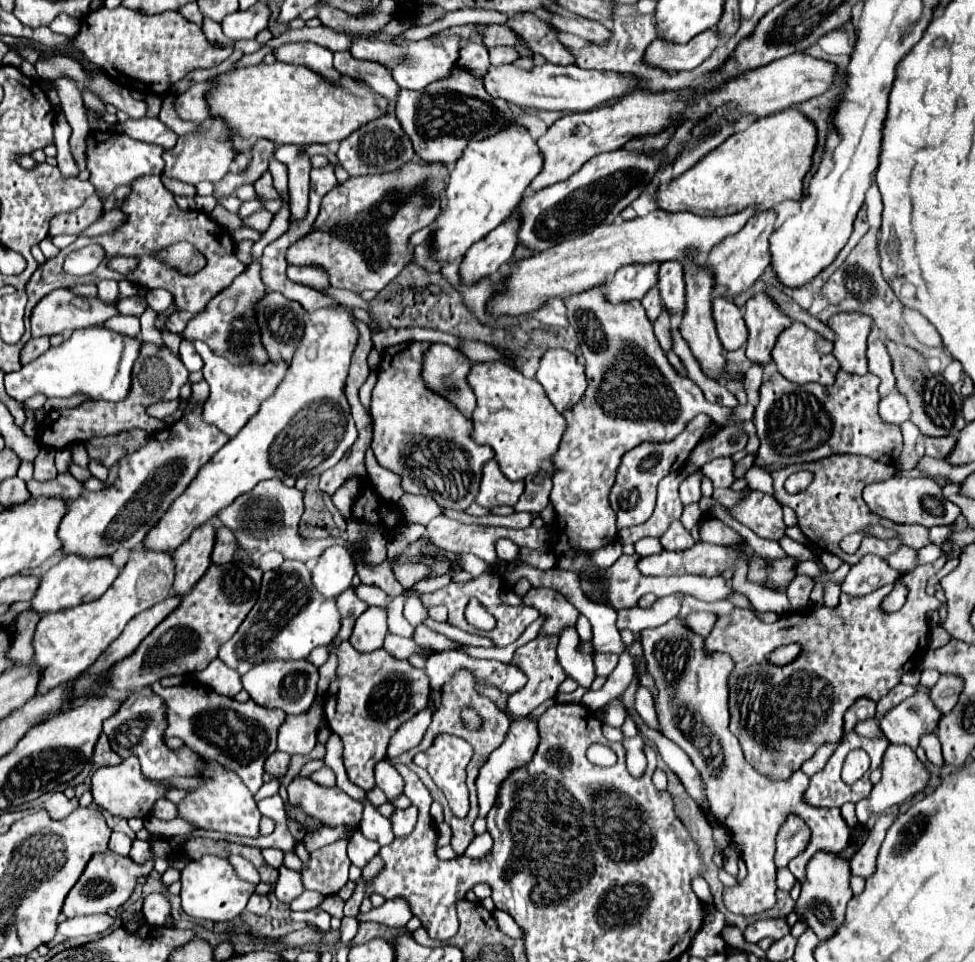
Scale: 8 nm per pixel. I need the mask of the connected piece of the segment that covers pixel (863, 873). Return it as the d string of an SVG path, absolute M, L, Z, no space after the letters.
M885 813L885 815L879 815L875 819L875 825L873 825L873 829L869 833L869 839L863 843L863 847L849 861L849 867L851 867L851 873L853 875L859 875L859 877L867 879L867 877L871 877L875 873L879 847L881 847L883 839L885 839L887 829L893 825L895 819L897 819L895 813Z

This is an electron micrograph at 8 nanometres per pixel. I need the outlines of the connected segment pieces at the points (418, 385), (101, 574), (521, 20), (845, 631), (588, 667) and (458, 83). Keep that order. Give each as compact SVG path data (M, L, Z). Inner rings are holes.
M413 341L413 343L389 347L383 353L383 359L379 363L379 379L371 393L371 415L373 415L373 429L375 429L371 447L381 467L403 477L403 489L407 493L419 495L419 479L421 479L423 481L421 485L431 493L431 497L435 497L435 501L441 507L465 511L477 497L481 471L483 471L483 465L493 459L493 449L473 443L473 439L469 439L469 419L461 415L461 411L457 411L457 407L451 401L447 401L443 395L431 391L425 385L421 377L421 369L423 369L425 351L429 347L431 347L429 341L423 341L423 343ZM413 447L419 447L419 451L425 453L425 457L417 457L417 467L413 465L415 461L413 453L419 453L419 451L417 449L413 451Z
M65 555L55 567L51 567L41 577L41 585L33 599L33 609L39 615L45 615L51 611L61 611L61 609L69 609L69 607L93 601L99 595L103 595L103 591L107 587L111 587L111 583L117 579L117 575L119 575L119 567L115 567L109 557L81 559L77 555Z
M515 13L507 19L507 27L529 47L531 53L545 57L555 65L573 65L573 55L559 43L557 35L545 19L535 13Z
M945 543L943 555L927 565L919 565L911 573L903 575L903 585L909 589L905 605L895 613L885 613L881 609L883 599L891 593L891 585L879 587L863 597L849 597L841 593L841 603L837 609L821 607L813 613L791 613L781 615L779 621L765 625L761 623L753 611L735 607L731 615L717 615L717 623L711 633L705 637L705 653L727 653L735 667L729 675L729 713L731 733L739 739L745 759L753 765L755 771L765 775L771 781L785 781L801 769L801 765L813 757L813 753L823 743L839 743L843 739L843 713L853 705L859 697L869 697L873 701L887 695L895 685L899 685L901 675L913 671L921 655L927 651L927 635L929 623L925 619L927 611L939 609L941 603L925 593L927 581L935 575L943 565L949 553L949 543ZM797 643L801 647L799 657L795 657L787 665L769 663L769 653L777 647ZM755 733L769 733L755 739Z
M566 627L559 636L557 657L565 673L575 679L583 689L589 689L595 679L593 655L579 651L579 636L575 627Z
M453 69L453 75L449 79L431 83L423 91L403 89L397 95L395 115L411 139L415 155L419 155L423 163L445 165L453 165L461 157L465 143L485 139L505 129L517 117L509 103L503 103L503 99L493 99L489 93L485 93L481 79L471 77L465 69Z

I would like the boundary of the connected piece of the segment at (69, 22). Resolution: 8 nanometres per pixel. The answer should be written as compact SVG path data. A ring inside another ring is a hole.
M61 13L57 15L57 19L53 19L53 23L49 25L55 33L61 33L61 35L75 35L77 33L77 27L79 27L79 19L77 17L71 17L67 13Z

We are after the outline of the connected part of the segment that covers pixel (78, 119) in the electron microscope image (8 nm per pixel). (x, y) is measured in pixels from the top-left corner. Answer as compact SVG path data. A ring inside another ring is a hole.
M59 79L57 93L61 97L61 111L65 113L69 125L73 129L73 135L71 135L73 157L75 157L79 169L85 169L85 163L87 163L85 139L89 135L89 123L87 123L85 109L83 109L83 97L77 95L77 87L73 87L71 81L67 81L67 79Z

